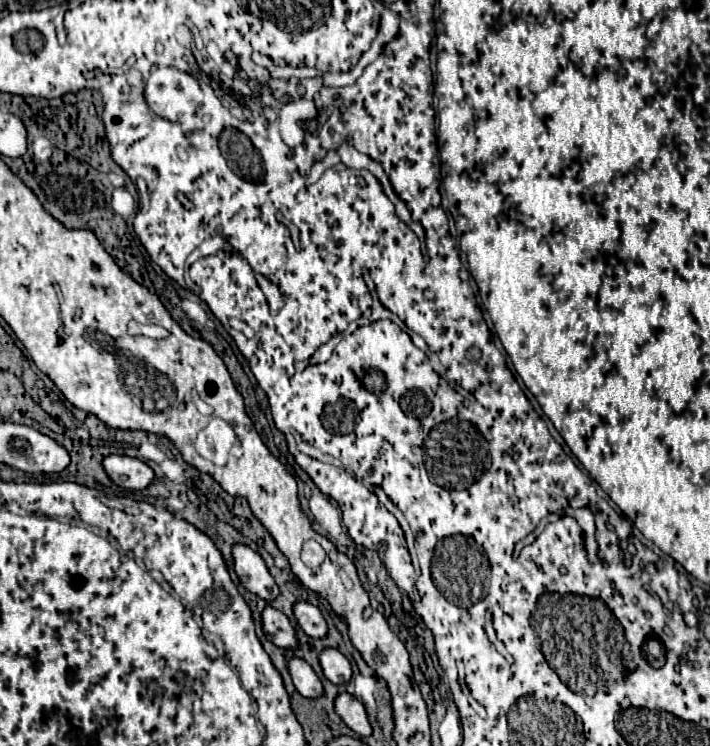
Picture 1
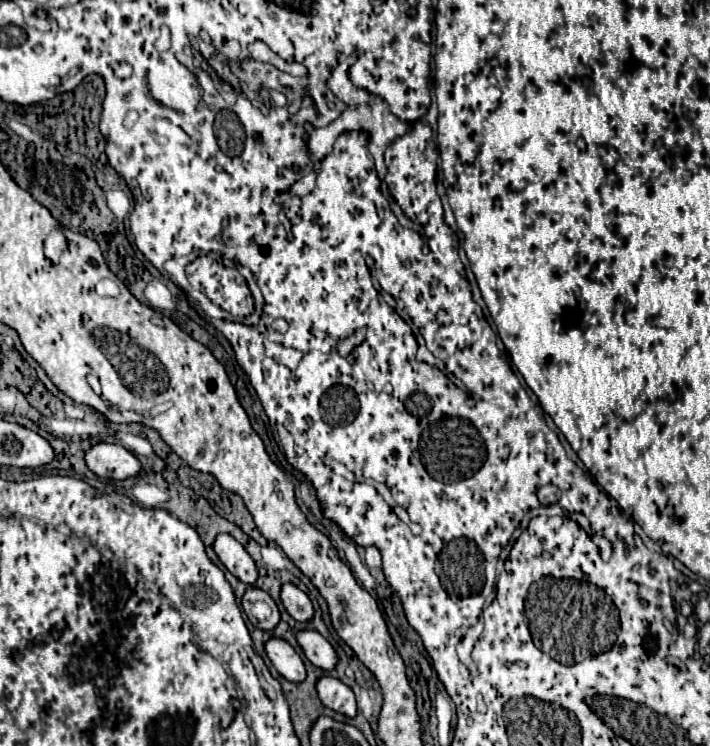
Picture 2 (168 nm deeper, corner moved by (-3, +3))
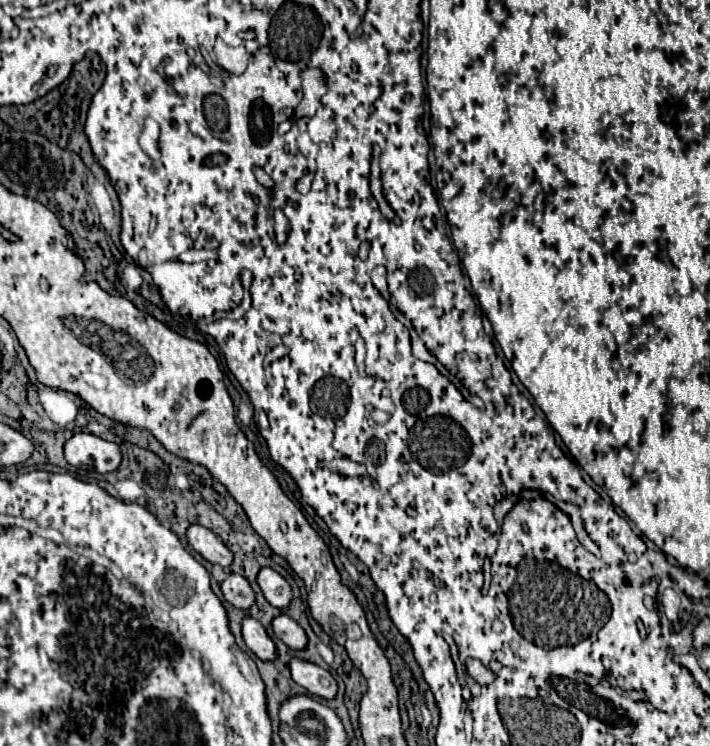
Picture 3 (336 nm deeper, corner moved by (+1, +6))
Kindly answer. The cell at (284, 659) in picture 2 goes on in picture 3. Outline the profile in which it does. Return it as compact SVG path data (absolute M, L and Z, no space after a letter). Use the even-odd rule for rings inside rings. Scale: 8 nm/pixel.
M244 618L242 620L242 634L244 634L244 642L246 646L264 662L274 662L278 658L278 650L276 644L272 642L272 638L268 636L266 628L254 620L254 618Z

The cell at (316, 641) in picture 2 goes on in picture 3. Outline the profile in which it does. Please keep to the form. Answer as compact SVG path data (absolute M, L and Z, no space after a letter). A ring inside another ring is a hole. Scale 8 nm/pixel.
M280 614L274 622L272 622L274 634L292 650L304 650L308 646L308 636L306 630L294 622L292 618L288 618L286 614Z

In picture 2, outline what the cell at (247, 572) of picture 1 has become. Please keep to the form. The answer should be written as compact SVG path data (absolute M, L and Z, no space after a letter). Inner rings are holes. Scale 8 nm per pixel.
M228 533L216 535L214 551L232 575L236 575L242 583L254 585L254 581L258 579L256 563L252 561L252 557L246 553L246 549L232 535L228 535Z

